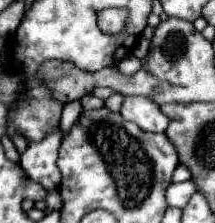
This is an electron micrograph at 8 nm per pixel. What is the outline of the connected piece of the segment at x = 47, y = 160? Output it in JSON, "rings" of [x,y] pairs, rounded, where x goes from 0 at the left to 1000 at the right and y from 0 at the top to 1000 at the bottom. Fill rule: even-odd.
{"rings":[[[256,565],[181,637],[135,637],[98,691],[98,753],[144,789],[153,816],[191,825],[209,852],[265,852],[284,825],[284,780],[265,762],[265,673],[284,646],[284,574]]]}

